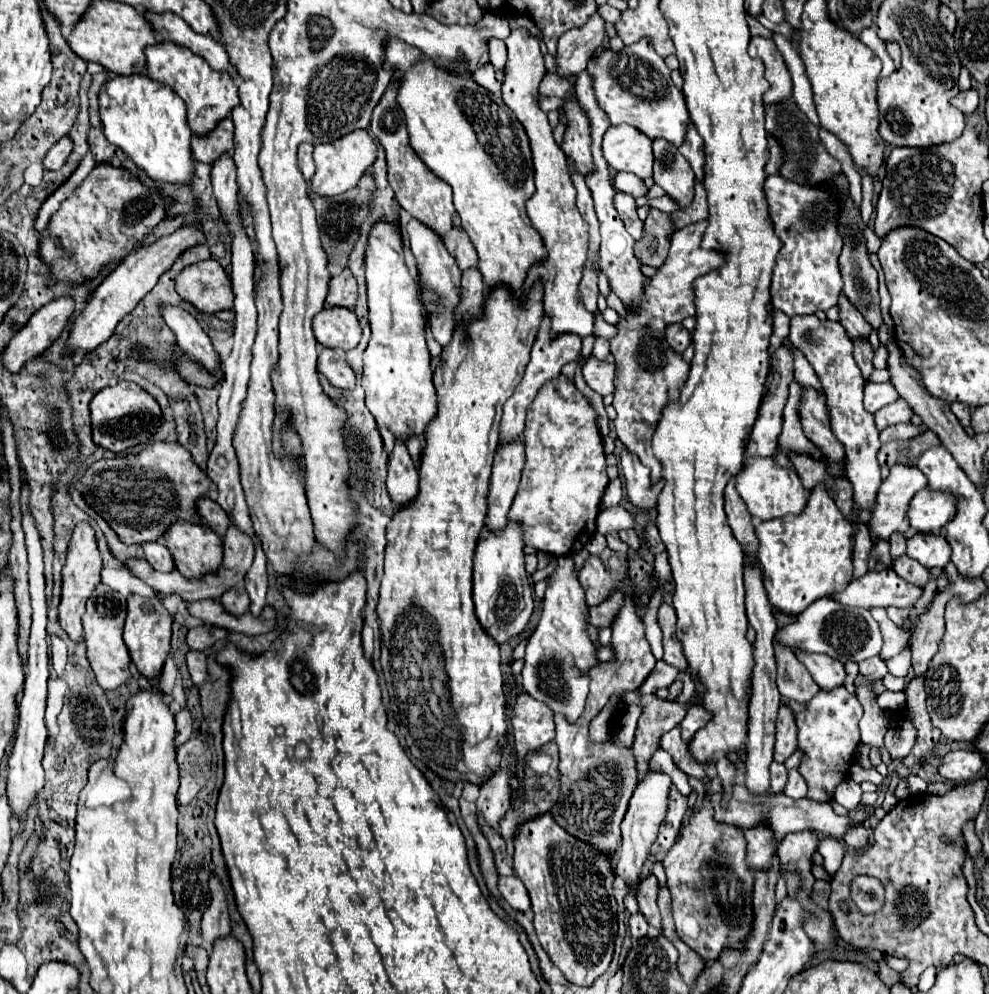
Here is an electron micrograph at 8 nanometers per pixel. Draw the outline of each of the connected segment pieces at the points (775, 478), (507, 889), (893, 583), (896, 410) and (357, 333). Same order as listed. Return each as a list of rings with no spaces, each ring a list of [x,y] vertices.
[[[773,458],[749,460],[749,464],[743,464],[743,470],[737,474],[735,488],[745,500],[751,516],[759,520],[773,520],[783,518],[787,514],[799,514],[807,504],[807,492],[801,486],[795,468],[781,468],[781,464],[777,464]]]
[[[499,876],[499,892],[515,910],[527,912],[531,908],[527,888],[523,886],[523,882],[517,876],[509,876],[509,878]]]
[[[891,568],[873,572],[869,570],[861,578],[853,578],[845,590],[837,592],[837,596],[831,596],[839,604],[845,606],[857,606],[857,608],[911,608],[917,598],[921,596],[921,588],[907,584],[901,580]]]
[[[899,398],[897,402],[881,408],[881,412],[875,414],[875,424],[877,424],[877,430],[885,430],[887,426],[893,426],[893,424],[899,424],[899,422],[911,422],[911,414],[913,410],[909,408],[909,404]]]
[[[325,306],[313,318],[313,332],[321,346],[333,350],[351,350],[361,340],[361,326],[359,318],[349,308]]]

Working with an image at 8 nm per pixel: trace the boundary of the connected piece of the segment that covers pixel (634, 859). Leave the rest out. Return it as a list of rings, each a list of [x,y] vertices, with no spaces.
[[[647,770],[645,778],[637,784],[637,788],[635,788],[635,792],[631,796],[631,802],[629,802],[629,810],[627,810],[623,822],[621,822],[623,844],[619,848],[619,860],[617,860],[615,872],[621,878],[625,878],[625,882],[631,886],[631,892],[627,894],[627,898],[624,900],[625,908],[631,914],[639,912],[639,906],[637,906],[637,900],[635,900],[635,890],[637,890],[637,884],[639,884],[639,870],[645,864],[645,860],[649,858],[649,852],[651,852],[653,840],[657,836],[657,830],[659,830],[661,822],[667,816],[669,788],[671,788],[671,780],[669,780],[669,776],[665,776],[665,772]]]

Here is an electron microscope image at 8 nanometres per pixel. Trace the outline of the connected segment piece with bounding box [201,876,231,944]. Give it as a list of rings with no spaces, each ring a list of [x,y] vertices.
[[[211,876],[209,886],[211,886],[211,892],[213,892],[213,902],[211,902],[211,908],[207,908],[203,912],[201,936],[207,944],[213,944],[217,938],[227,936],[231,932],[231,926],[229,926],[225,894],[223,894],[223,888],[221,888],[219,880],[215,876]]]

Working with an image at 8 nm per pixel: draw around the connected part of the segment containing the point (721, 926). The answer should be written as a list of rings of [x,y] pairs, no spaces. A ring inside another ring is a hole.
[[[709,796],[681,828],[661,864],[673,894],[673,918],[679,938],[703,960],[717,960],[725,948],[743,950],[753,928],[753,874],[745,864],[743,830],[713,818]]]

